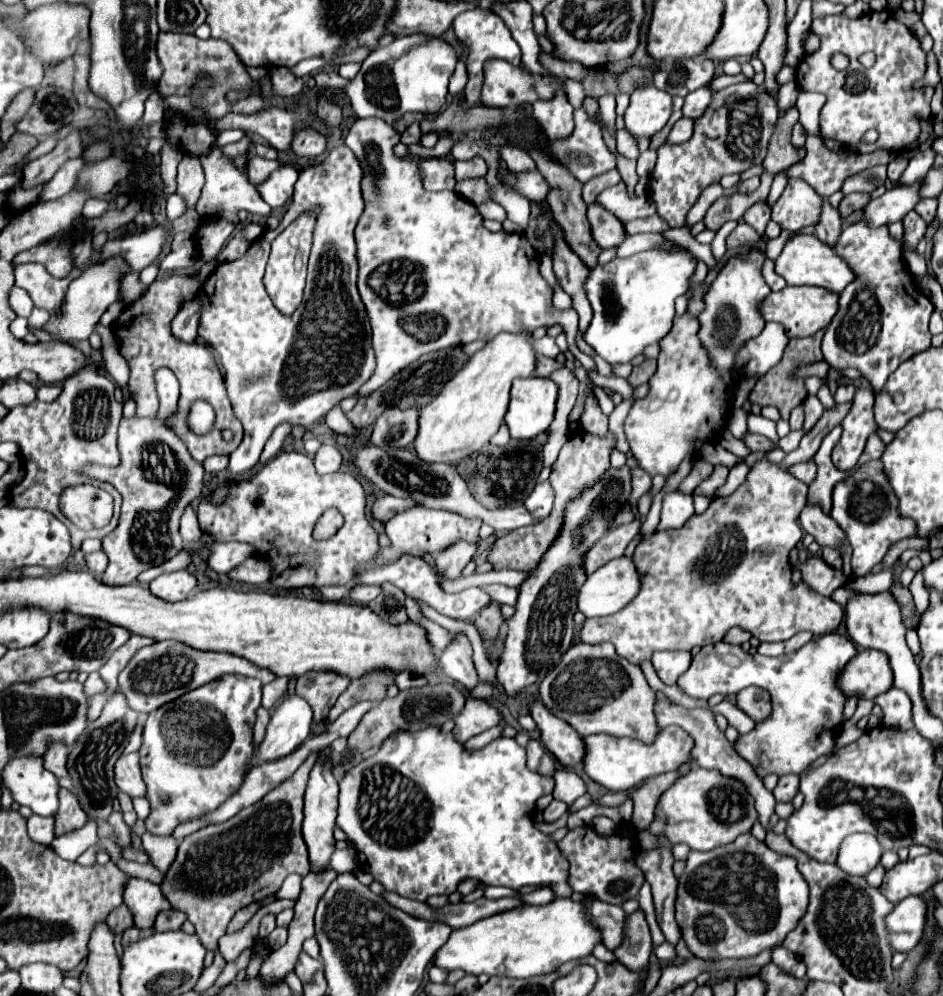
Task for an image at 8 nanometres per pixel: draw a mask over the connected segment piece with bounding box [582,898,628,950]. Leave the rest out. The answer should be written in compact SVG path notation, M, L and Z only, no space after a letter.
M584 898L582 904L590 910L594 922L604 932L606 948L616 950L616 946L620 946L620 938L624 938L624 918L628 914L620 906L612 906L596 898Z

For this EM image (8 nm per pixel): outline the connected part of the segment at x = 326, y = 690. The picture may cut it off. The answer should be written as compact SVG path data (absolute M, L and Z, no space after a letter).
M306 674L296 682L296 694L302 694L308 700L314 712L314 724L324 722L330 708L338 700L338 696L348 688L350 680L340 674Z

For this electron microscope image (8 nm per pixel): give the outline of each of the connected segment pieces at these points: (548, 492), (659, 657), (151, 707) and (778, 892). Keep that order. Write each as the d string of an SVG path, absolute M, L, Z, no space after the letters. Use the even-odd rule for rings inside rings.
M550 480L538 484L534 492L524 500L524 506L534 518L544 518L552 512L554 506L554 488L550 486Z
M656 652L652 656L652 664L664 684L676 684L678 678L688 670L692 664L692 654L690 652Z
M164 640L142 648L130 660L130 664L118 676L118 688L128 698L132 710L150 714L160 706L174 702L176 698L180 698L180 694L186 694L188 690L196 690L198 686L204 686L212 682L212 678L220 678L224 674L242 674L242 676L258 678L262 684L268 684L276 678L270 670L258 668L256 664L240 656L232 656L226 652L204 652L192 646L184 646L182 642Z
M750 832L742 834L728 846L720 846L710 852L690 852L686 870L678 882L676 898L676 922L686 940L688 950L702 960L720 958L746 958L756 956L762 950L776 948L784 942L788 932L796 928L808 908L808 884L796 868L796 860L770 850L764 842L756 840ZM728 874L736 874L734 882L728 882Z

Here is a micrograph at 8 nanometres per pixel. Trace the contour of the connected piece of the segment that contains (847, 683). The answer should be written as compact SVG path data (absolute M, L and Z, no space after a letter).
M862 650L852 658L852 662L848 662L838 682L846 696L858 696L858 698L872 700L892 688L892 670L888 670L888 658L884 658L884 654L880 654L878 650Z

